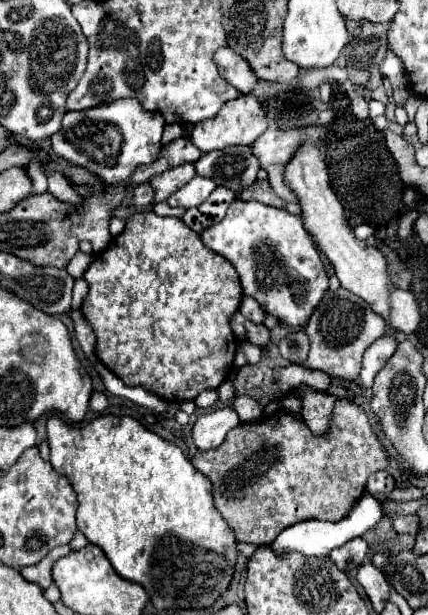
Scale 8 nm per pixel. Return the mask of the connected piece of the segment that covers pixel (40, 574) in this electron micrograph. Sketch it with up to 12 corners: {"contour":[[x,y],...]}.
{"contour":[[68,545],[52,549],[40,563],[20,573],[46,589],[52,583],[52,565],[68,555]]}

